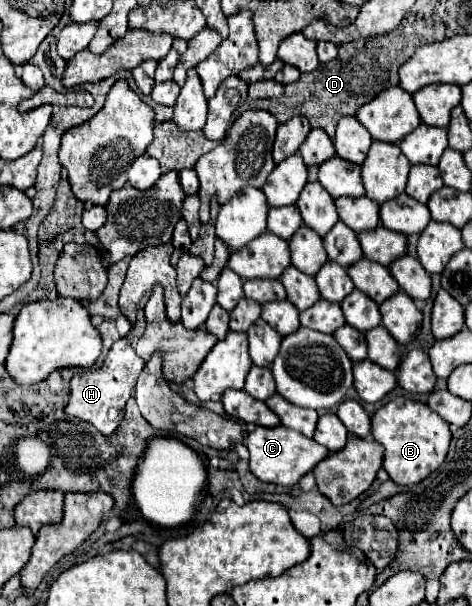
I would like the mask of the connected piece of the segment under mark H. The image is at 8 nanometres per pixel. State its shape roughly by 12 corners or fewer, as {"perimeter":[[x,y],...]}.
{"perimeter":[[137,311],[103,365],[75,373],[65,413],[111,435],[145,361]]}

